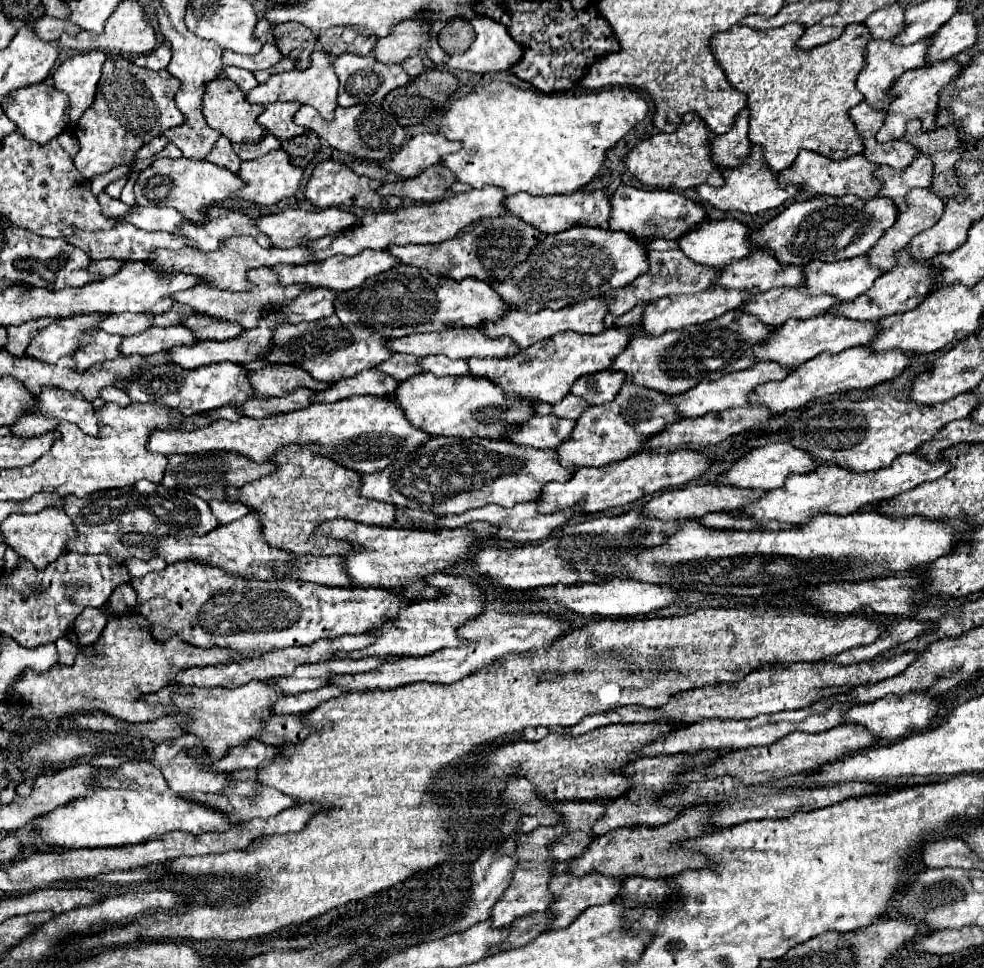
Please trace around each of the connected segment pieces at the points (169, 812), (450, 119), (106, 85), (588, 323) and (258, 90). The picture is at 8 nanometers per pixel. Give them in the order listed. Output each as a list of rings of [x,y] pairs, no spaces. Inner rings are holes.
[[[102,789],[102,791],[94,791],[94,795],[86,795],[86,799],[74,799],[74,803],[68,803],[66,807],[56,807],[56,809],[54,809],[54,811],[50,811],[48,815],[38,817],[38,819],[36,819],[36,829],[38,829],[40,837],[42,837],[42,843],[46,843],[46,845],[50,845],[50,847],[62,847],[62,849],[122,847],[122,845],[136,845],[136,843],[144,843],[144,841],[148,841],[150,837],[164,835],[164,833],[168,833],[168,831],[186,831],[186,833],[192,833],[192,835],[200,835],[200,833],[208,833],[208,831],[228,831],[228,829],[232,829],[234,825],[238,825],[238,823],[228,821],[228,817],[226,817],[224,813],[218,813],[218,811],[214,811],[214,809],[206,809],[206,807],[204,807],[204,805],[200,805],[200,803],[192,803],[192,801],[180,799],[180,797],[178,797],[178,795],[174,795],[170,789],[168,789],[166,793],[162,793],[162,795],[156,795],[156,793],[154,793],[154,791],[150,791],[150,789],[142,789],[142,791],[134,791],[134,789]]]
[[[490,83],[486,87],[482,87],[480,91],[474,91],[474,93],[468,93],[466,97],[454,101],[454,105],[444,113],[442,117],[442,123],[440,123],[440,133],[446,137],[446,139],[452,139],[452,141],[460,141],[462,143],[462,149],[458,153],[452,153],[448,155],[446,159],[442,159],[440,163],[444,167],[448,167],[450,171],[454,171],[456,175],[456,181],[462,181],[462,183],[468,183],[476,189],[482,189],[484,185],[494,185],[494,187],[500,187],[506,195],[514,195],[514,193],[522,193],[526,191],[528,195],[568,195],[568,193],[574,193],[578,191],[580,187],[584,187],[598,171],[600,167],[604,165],[604,155],[606,151],[616,145],[636,123],[640,123],[644,117],[648,115],[648,103],[640,97],[638,91],[632,91],[632,89],[626,89],[626,87],[610,87],[610,89],[600,89],[600,91],[594,91],[594,93],[582,93],[582,95],[570,95],[570,93],[542,93],[542,91],[532,91],[532,89],[518,89],[514,85],[508,85],[508,83]]]
[[[108,55],[94,103],[84,111],[76,127],[76,137],[80,141],[80,151],[74,157],[76,169],[86,175],[86,179],[92,179],[118,165],[130,165],[138,147],[150,143],[150,139],[162,135],[166,129],[184,123],[186,117],[174,103],[178,91],[180,81],[168,71],[150,71],[136,67],[120,55]]]
[[[588,299],[576,305],[568,305],[564,309],[552,311],[552,309],[544,309],[532,315],[526,315],[524,311],[518,309],[510,309],[508,313],[504,313],[498,321],[484,321],[478,329],[482,329],[486,333],[486,337],[490,339],[500,339],[500,337],[510,337],[520,349],[530,347],[536,341],[542,339],[550,339],[556,333],[564,333],[564,331],[576,331],[576,333],[588,333],[588,335],[598,335],[602,333],[604,327],[604,315],[606,315],[606,305],[602,299]]]
[[[318,49],[312,53],[312,65],[308,69],[304,69],[304,71],[292,69],[286,73],[276,73],[260,87],[254,87],[254,91],[248,91],[246,99],[250,103],[258,103],[258,105],[268,105],[274,101],[298,101],[302,105],[314,107],[324,119],[334,119],[336,93],[338,93],[338,77],[332,69],[332,57],[328,57],[322,49]]]

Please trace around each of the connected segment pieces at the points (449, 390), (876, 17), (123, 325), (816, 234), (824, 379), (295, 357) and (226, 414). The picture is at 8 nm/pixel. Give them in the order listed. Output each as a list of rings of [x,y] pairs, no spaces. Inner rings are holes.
[[[432,373],[412,375],[402,381],[394,393],[388,395],[398,401],[406,419],[428,435],[452,435],[452,437],[488,437],[498,439],[502,433],[520,427],[534,413],[534,403],[522,399],[504,397],[498,387],[488,379],[464,377],[436,377]]]
[[[894,3],[890,7],[874,11],[864,21],[864,25],[870,31],[870,39],[894,39],[904,27],[904,9]]]
[[[152,313],[148,315],[106,315],[98,321],[98,329],[114,335],[138,335],[152,327]]]
[[[818,195],[808,201],[796,201],[778,217],[762,225],[750,235],[756,249],[770,249],[780,265],[806,265],[814,259],[818,261],[838,261],[866,255],[874,243],[896,223],[898,211],[894,203],[886,197],[874,197],[862,201],[854,195],[846,197],[826,197]]]
[[[866,347],[846,349],[842,353],[822,353],[814,359],[810,359],[810,363],[804,363],[802,367],[794,369],[786,379],[768,381],[764,385],[758,385],[750,393],[748,401],[752,405],[770,409],[772,415],[782,415],[790,409],[800,409],[806,403],[832,395],[832,393],[844,393],[850,389],[868,389],[882,381],[888,381],[902,373],[902,369],[908,365],[908,359],[910,359],[910,355],[906,355],[902,351],[886,351],[882,355],[874,355],[874,351],[870,351]]]
[[[336,315],[318,319],[312,323],[282,323],[274,329],[270,349],[258,359],[272,365],[298,365],[304,367],[316,381],[334,383],[344,377],[354,377],[364,369],[372,369],[390,357],[390,349],[386,347],[386,339],[380,333],[360,327],[360,325],[344,325]]]
[[[227,405],[217,409],[213,409],[207,412],[207,415],[213,420],[227,419],[230,421],[238,421],[240,417],[243,417],[241,413],[236,411],[233,407]]]

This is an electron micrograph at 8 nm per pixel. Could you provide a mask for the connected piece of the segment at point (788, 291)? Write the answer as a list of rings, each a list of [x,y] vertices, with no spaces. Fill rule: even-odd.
[[[782,287],[770,289],[756,297],[750,297],[746,305],[738,311],[758,317],[770,327],[780,327],[786,319],[808,319],[824,313],[838,299],[830,295],[806,295],[800,287]]]

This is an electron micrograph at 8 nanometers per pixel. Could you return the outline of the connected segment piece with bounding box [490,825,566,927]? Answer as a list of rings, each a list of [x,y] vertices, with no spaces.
[[[554,825],[554,827],[538,827],[536,831],[532,831],[528,835],[518,833],[518,839],[516,839],[518,865],[514,869],[510,887],[502,893],[502,897],[494,903],[494,907],[490,911],[492,927],[508,927],[514,919],[534,913],[534,911],[544,911],[552,903],[550,891],[548,891],[548,881],[552,879],[552,865],[556,863],[556,859],[552,859],[546,845],[554,843],[556,837],[562,835],[564,831],[566,829],[562,825]]]

